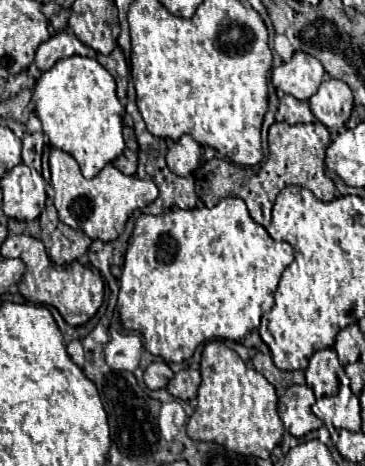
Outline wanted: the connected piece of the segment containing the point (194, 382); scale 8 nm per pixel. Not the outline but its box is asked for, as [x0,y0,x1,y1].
[167,368,201,400]

